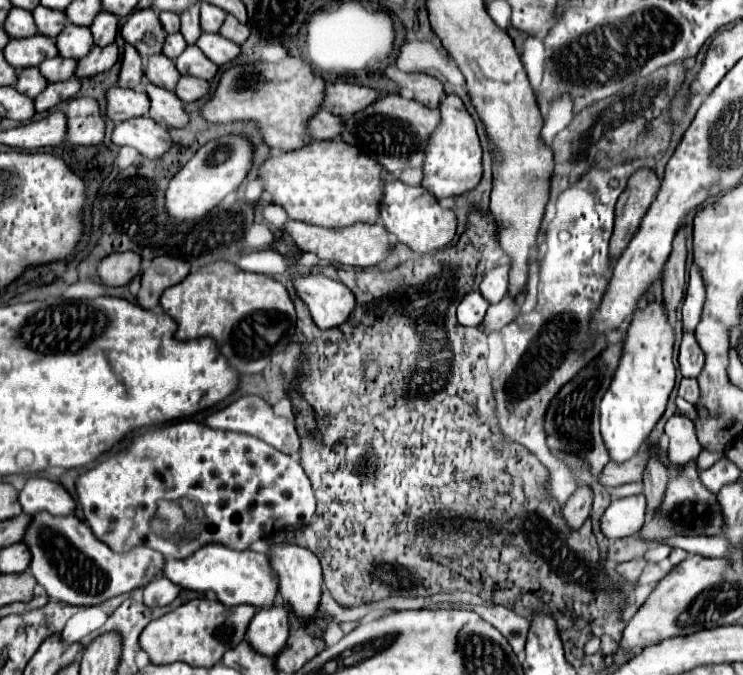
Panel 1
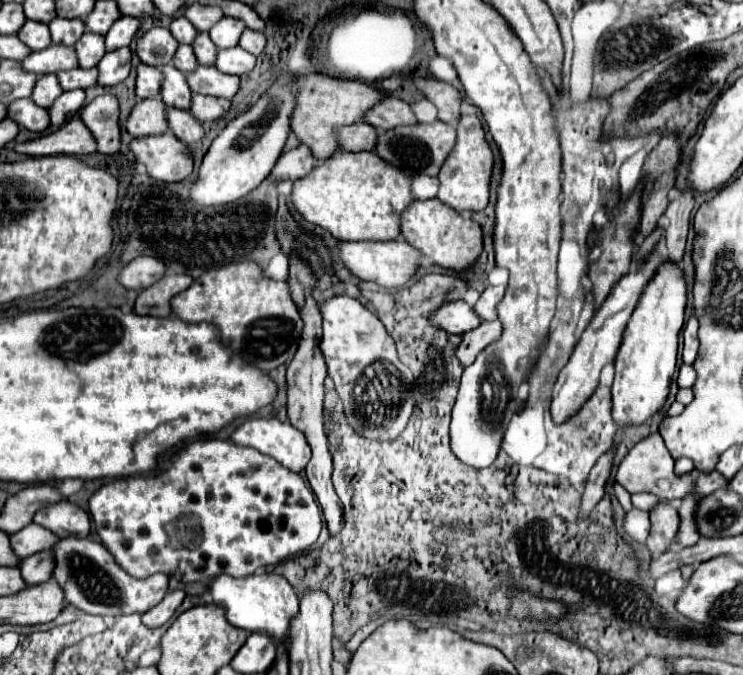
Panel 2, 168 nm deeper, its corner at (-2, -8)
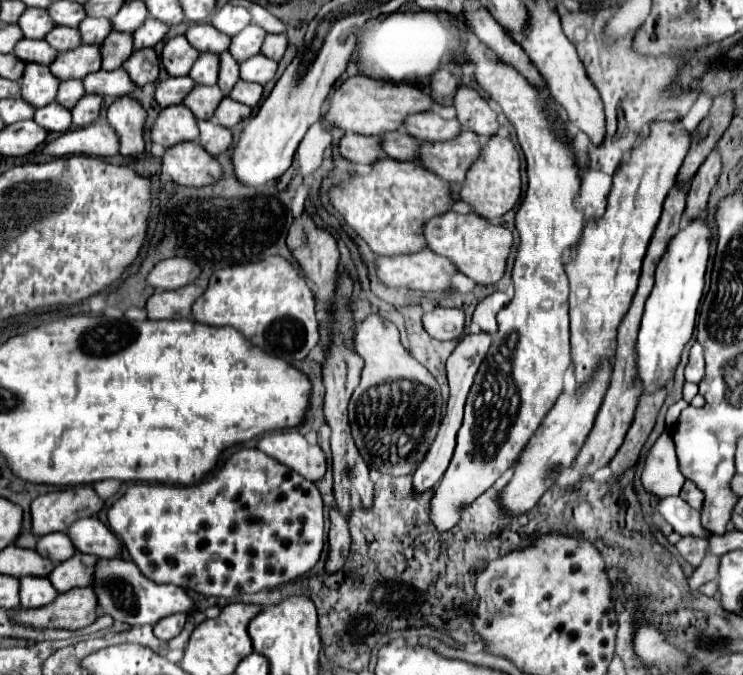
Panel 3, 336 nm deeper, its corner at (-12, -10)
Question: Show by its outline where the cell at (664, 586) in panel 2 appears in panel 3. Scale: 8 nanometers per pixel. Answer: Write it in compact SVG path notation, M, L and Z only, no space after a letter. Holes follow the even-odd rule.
M712 554L706 556L704 562L702 562L702 564L694 570L694 574L690 576L690 586L692 586L692 590L698 590L702 584L716 580L716 578L718 578L718 566L720 566L720 558L712 558Z

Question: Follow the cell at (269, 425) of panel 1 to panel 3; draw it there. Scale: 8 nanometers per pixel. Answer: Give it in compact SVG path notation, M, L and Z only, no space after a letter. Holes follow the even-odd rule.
M296 430L264 434L258 442L258 450L284 466L290 466L310 482L322 480L328 468L322 448L318 444L308 444L308 440Z

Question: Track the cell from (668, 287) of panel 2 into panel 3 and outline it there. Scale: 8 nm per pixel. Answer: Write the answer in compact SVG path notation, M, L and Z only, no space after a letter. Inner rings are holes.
M694 218L692 222L682 224L680 232L672 238L668 250L662 254L656 266L656 284L646 300L646 310L636 344L638 374L644 382L646 392L654 392L674 378L680 354L694 334L696 312L704 290L704 272L710 256L710 238L712 230L704 218Z

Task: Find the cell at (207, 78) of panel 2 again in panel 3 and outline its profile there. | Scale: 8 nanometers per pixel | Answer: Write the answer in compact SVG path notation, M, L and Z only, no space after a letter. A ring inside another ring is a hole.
M240 80L234 86L230 98L234 98L236 102L242 102L242 104L248 104L248 106L256 106L262 98L262 92L264 92L264 88L260 84L250 84L250 82Z

